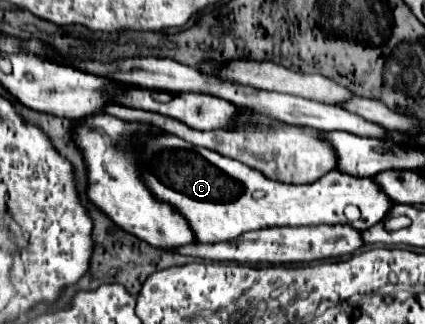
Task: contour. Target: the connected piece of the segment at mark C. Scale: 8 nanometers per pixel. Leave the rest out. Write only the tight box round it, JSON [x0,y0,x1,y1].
[141,134,393,244]

